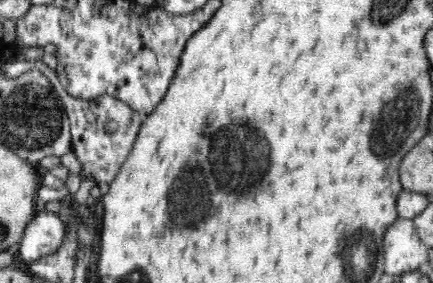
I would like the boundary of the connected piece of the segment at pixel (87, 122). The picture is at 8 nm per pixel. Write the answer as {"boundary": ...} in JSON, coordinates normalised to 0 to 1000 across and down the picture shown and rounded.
{"boundary":[[[109,233],[104,269],[113,269],[113,290],[152,382],[162,424],[166,537],[187,572],[187,640],[210,622],[222,650],[231,643],[254,650],[296,562],[307,509],[314,505],[316,473],[326,438],[333,435],[333,406],[263,339],[224,336],[210,353],[166,343],[134,279],[132,251]]]}

